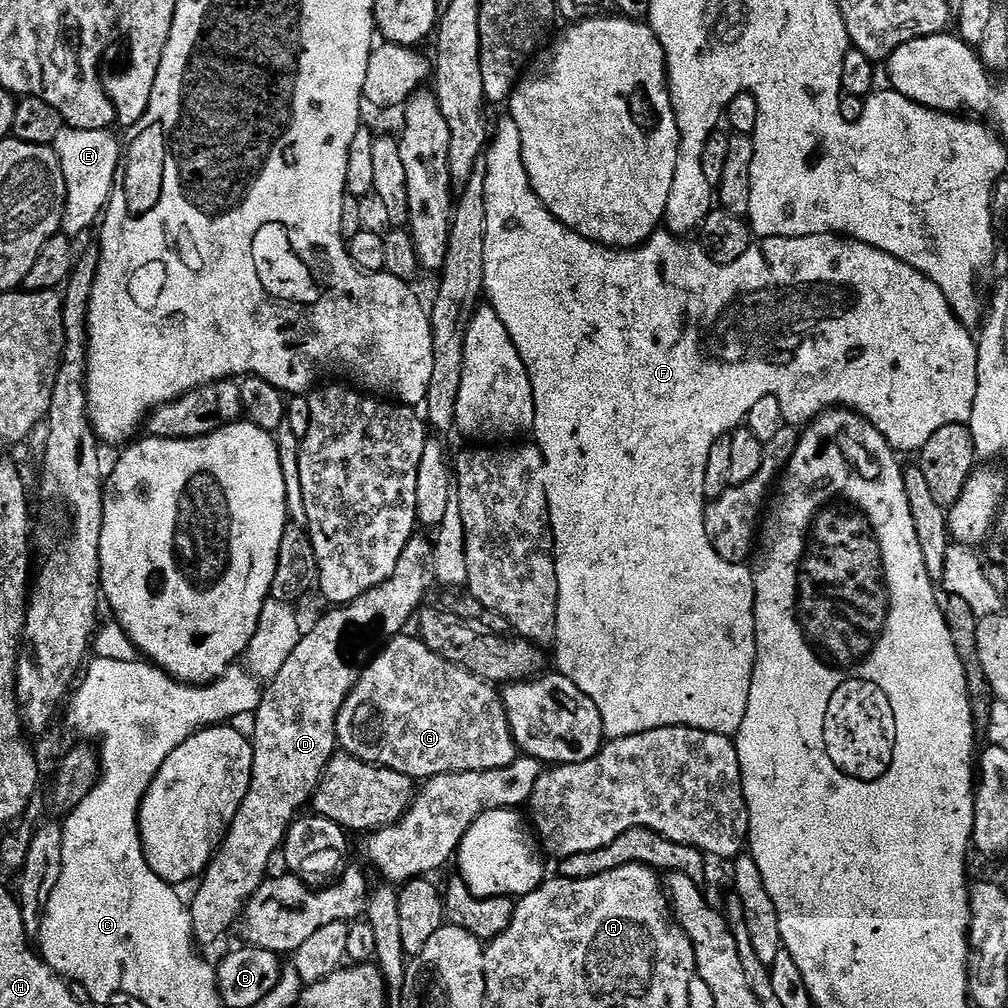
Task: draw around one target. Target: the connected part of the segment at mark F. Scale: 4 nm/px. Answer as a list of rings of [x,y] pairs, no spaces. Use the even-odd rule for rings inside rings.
[[[504,118],[504,121],[497,128],[495,125],[494,139],[487,149],[486,163],[483,165],[483,169],[486,174],[486,258],[484,259],[486,300],[498,314],[498,318],[502,318],[502,326],[506,326],[506,330],[528,371],[530,386],[534,390],[534,426],[532,427],[534,443],[544,456],[544,474],[548,478],[548,522],[552,537],[552,551],[556,558],[556,577],[558,578],[558,614],[556,615],[556,639],[554,641],[554,649],[556,648],[555,671],[559,675],[570,678],[570,682],[574,682],[574,686],[578,686],[578,690],[582,690],[582,694],[586,694],[586,698],[590,698],[594,702],[594,706],[598,706],[598,714],[602,716],[602,726],[608,740],[626,738],[634,734],[642,734],[646,730],[658,730],[670,726],[697,728],[714,734],[735,737],[742,726],[742,718],[746,718],[746,706],[750,702],[750,686],[756,665],[756,623],[754,622],[756,578],[751,567],[748,569],[748,566],[734,566],[722,559],[714,550],[714,546],[706,534],[704,483],[706,482],[706,458],[710,458],[710,446],[714,446],[721,438],[727,437],[741,427],[747,421],[750,410],[761,398],[773,396],[778,398],[778,402],[782,406],[785,425],[807,426],[821,412],[826,412],[829,408],[847,408],[866,417],[897,453],[919,453],[920,449],[926,446],[926,442],[930,442],[930,438],[934,438],[934,434],[938,430],[942,430],[942,426],[969,423],[978,387],[977,337],[972,334],[967,324],[959,320],[943,290],[926,274],[920,273],[914,267],[907,265],[906,262],[902,262],[874,246],[866,246],[857,240],[849,240],[835,234],[766,236],[757,239],[748,247],[746,254],[742,254],[739,264],[716,264],[708,257],[707,252],[699,243],[693,242],[692,245],[688,245],[687,239],[674,236],[667,230],[657,230],[645,244],[640,244],[636,248],[621,250],[606,248],[603,244],[595,244],[585,236],[579,236],[577,232],[570,230],[560,220],[556,220],[554,214],[550,214],[548,207],[540,201],[538,194],[534,194],[532,183],[526,174],[526,166],[522,162],[522,134],[518,134],[518,126],[511,118]]]

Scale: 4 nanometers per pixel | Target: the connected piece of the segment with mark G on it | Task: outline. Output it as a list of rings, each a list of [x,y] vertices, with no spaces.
[[[401,634],[391,637],[379,649],[380,653],[372,660],[372,665],[365,667],[360,673],[360,680],[354,686],[354,690],[349,694],[347,702],[342,706],[342,710],[336,719],[336,742],[337,745],[347,755],[358,758],[367,764],[376,764],[379,768],[389,768],[398,774],[406,774],[412,777],[413,781],[423,782],[430,780],[434,776],[450,774],[451,772],[485,772],[486,770],[498,770],[510,766],[518,758],[516,740],[510,730],[510,722],[507,718],[507,711],[501,700],[501,693],[487,680],[478,678],[466,670],[462,670],[457,664],[450,663],[446,658],[442,658],[436,652],[432,652],[426,647],[424,641],[415,635]]]

